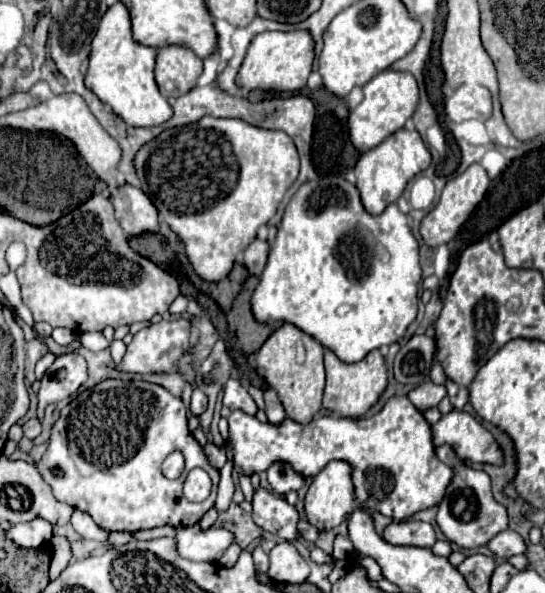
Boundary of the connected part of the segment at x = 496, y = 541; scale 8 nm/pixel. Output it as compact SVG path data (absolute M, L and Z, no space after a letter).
M505 530L503 534L497 534L487 544L487 548L499 558L511 558L511 556L517 556L517 554L525 554L527 544L515 530Z

